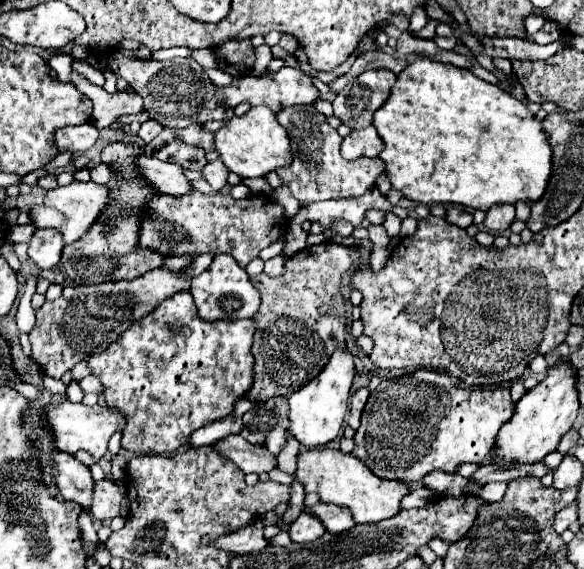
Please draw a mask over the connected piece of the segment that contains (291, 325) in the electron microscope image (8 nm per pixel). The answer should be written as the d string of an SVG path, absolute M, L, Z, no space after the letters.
M324 242L308 246L288 258L282 276L270 278L262 272L252 278L262 304L254 314L256 334L252 354L256 364L248 400L264 402L274 396L288 398L322 372L334 350L346 348L346 306L340 284L342 274L356 266L360 266L358 248Z

